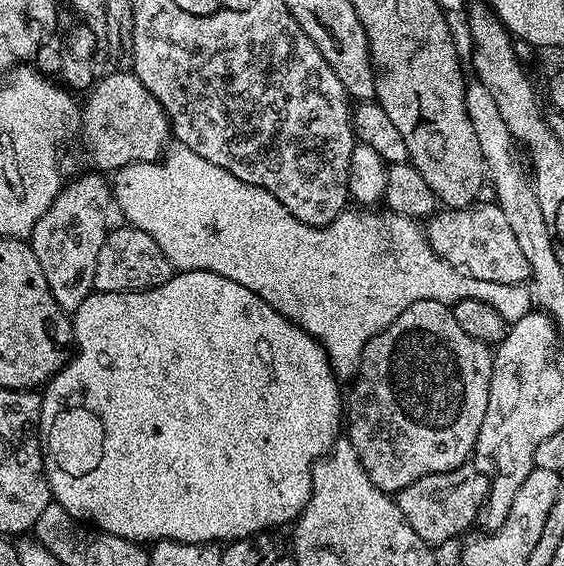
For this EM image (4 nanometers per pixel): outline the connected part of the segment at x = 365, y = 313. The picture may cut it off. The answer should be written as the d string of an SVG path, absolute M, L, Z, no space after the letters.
M178 144L175 147L175 150L174 147L167 149L166 153L156 162L133 162L130 166L123 166L113 175L112 198L116 203L116 210L118 206L119 212L126 217L123 219L129 225L135 226L140 232L148 232L148 236L152 236L152 240L156 240L156 244L160 244L160 252L164 252L164 256L168 256L168 260L175 271L203 270L204 272L216 272L228 280L236 280L236 284L244 284L244 288L256 292L256 296L260 296L265 302L272 304L272 308L276 312L283 314L289 322L295 322L301 330L308 332L326 349L326 354L330 357L330 367L334 369L339 379L353 379L357 375L358 366L362 362L362 353L368 344L368 340L372 340L372 336L384 332L384 328L388 328L388 324L392 324L392 320L396 320L396 316L400 316L400 312L412 308L412 304L416 304L421 298L447 304L453 304L460 300L484 300L484 304L492 304L492 308L496 308L496 312L500 312L500 316L504 316L504 320L508 324L512 324L531 313L532 294L525 285L495 284L493 280L476 280L476 276L457 270L452 264L448 264L440 256L436 256L436 252L430 247L430 241L426 238L425 229L415 219L389 212L370 214L374 212L366 208L354 208L358 210L347 208L343 210L340 216L336 216L336 220L332 220L332 224L309 226L300 220L296 220L296 216L292 216L292 212L288 212L288 208L284 208L284 204L280 204L280 200L276 200L276 196L272 196L272 192L248 184L244 180L232 176L232 172L228 172L224 168L216 168L216 164L204 160L204 156L196 156L196 152L192 152L187 146Z

